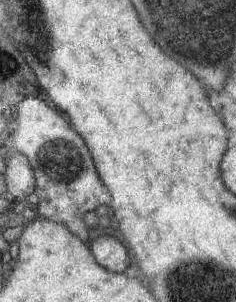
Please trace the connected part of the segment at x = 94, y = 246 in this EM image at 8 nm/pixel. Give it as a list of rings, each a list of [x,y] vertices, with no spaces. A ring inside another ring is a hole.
[[[95,233],[90,239],[89,248],[96,262],[110,272],[123,273],[130,264],[127,249],[114,236]]]

